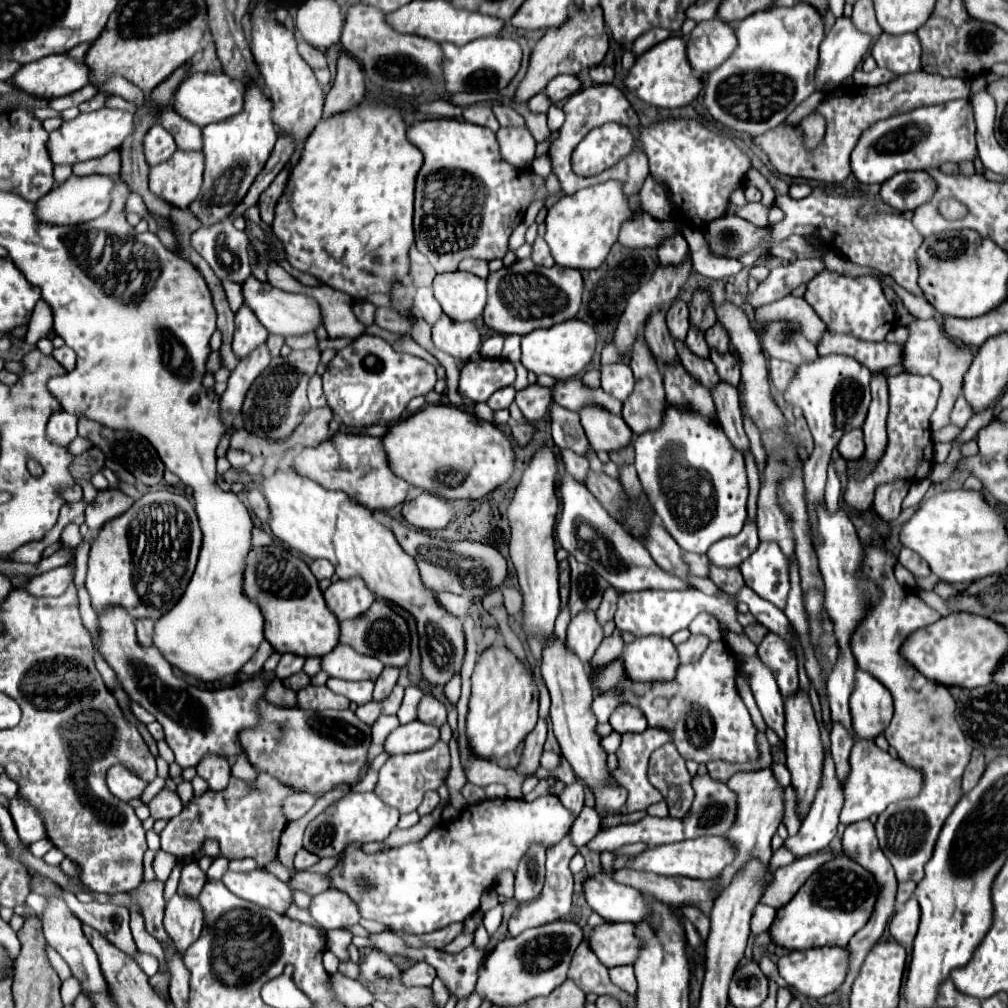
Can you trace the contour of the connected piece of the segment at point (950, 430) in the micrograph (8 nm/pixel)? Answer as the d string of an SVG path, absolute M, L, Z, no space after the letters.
M946 425L946 427L938 429L938 431L932 431L932 437L934 437L934 443L950 443L950 441L954 441L954 437L956 437L958 433L960 433L960 431L958 431L956 427Z

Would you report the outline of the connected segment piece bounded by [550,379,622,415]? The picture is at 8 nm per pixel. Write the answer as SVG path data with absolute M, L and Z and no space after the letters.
M566 379L566 381L556 381L552 387L550 387L550 393L552 393L552 399L554 403L570 409L570 411L578 411L580 405L584 403L598 403L598 405L604 405L608 411L620 415L622 411L622 403L616 401L614 397L608 397L608 393L604 393L602 389L596 389L596 391L590 391L586 389L580 379Z

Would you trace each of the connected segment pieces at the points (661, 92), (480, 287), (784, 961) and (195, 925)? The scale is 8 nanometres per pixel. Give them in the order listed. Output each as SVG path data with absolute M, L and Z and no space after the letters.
M678 35L668 37L666 41L654 45L652 49L636 57L636 65L630 67L624 75L624 85L630 93L636 91L640 101L660 109L676 109L688 105L702 89L702 81L694 77L688 61L684 61L684 39Z
M464 271L442 273L434 279L434 297L454 321L476 321L486 305L486 281Z
M820 947L820 949L806 949L806 951L792 951L784 953L778 959L778 973L780 977L790 983L798 993L806 997L824 997L838 989L840 981L844 981L844 969L848 969L848 953L840 947Z
M176 893L166 903L164 927L170 933L180 955L184 955L184 951L200 937L202 919L204 919L204 913L202 913L200 901L194 897Z

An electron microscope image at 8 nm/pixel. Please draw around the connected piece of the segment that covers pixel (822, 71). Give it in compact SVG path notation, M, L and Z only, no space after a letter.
M848 17L836 19L834 27L820 43L820 63L816 69L816 91L828 93L850 77L870 47L868 37L856 31Z

